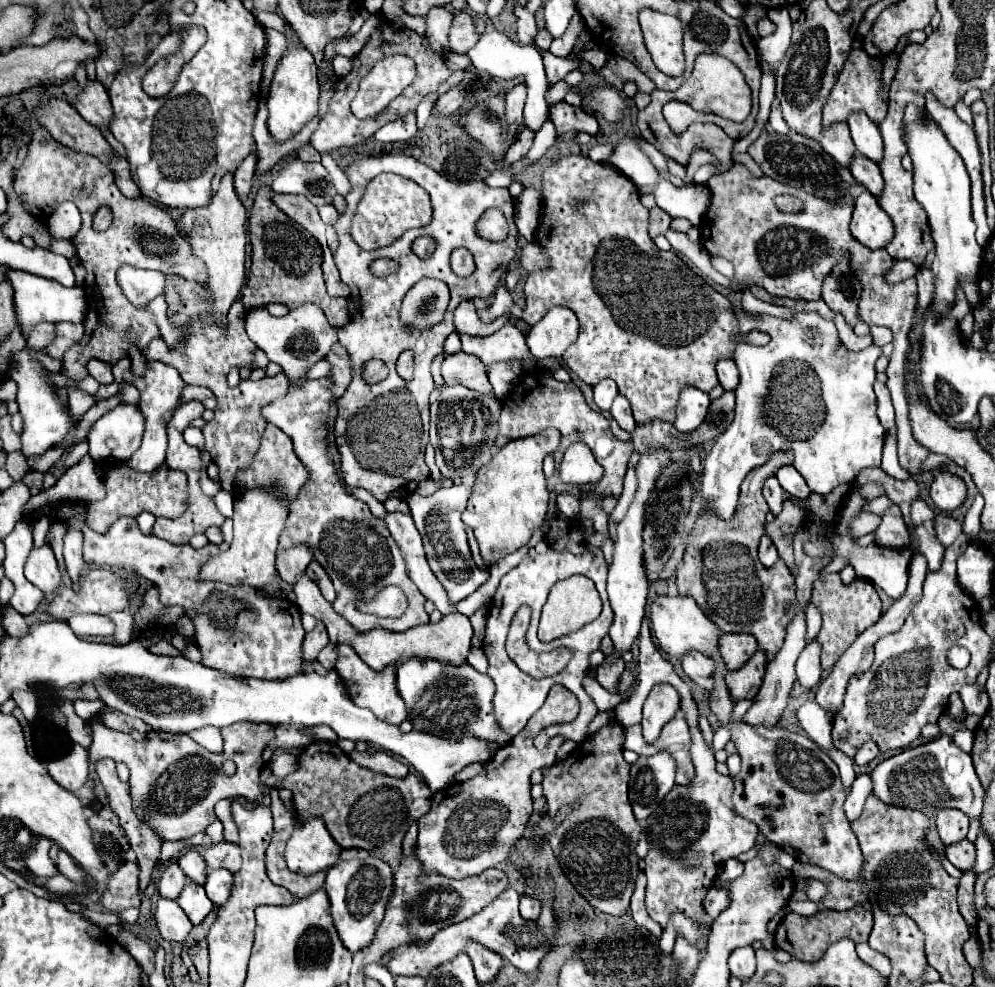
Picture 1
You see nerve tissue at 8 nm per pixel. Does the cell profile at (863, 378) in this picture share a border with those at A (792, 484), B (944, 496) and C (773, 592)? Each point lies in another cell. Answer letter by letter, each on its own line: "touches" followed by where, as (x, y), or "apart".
A: touches (802, 476)
B: apart
C: touches (742, 481)

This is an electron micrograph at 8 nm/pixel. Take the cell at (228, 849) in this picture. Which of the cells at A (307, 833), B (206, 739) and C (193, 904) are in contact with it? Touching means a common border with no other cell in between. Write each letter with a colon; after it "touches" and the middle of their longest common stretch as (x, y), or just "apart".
A: apart
B: apart
C: apart

